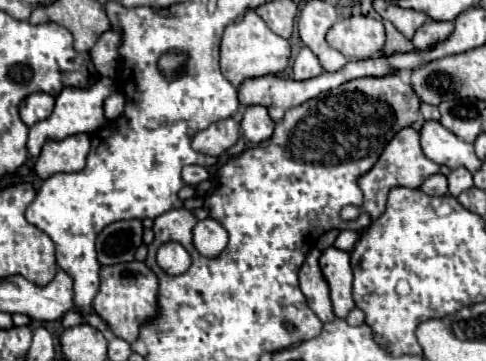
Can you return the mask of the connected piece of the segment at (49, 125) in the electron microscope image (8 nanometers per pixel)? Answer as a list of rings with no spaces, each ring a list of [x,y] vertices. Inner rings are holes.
[[[103,77],[101,81],[97,81],[89,91],[85,89],[75,89],[75,87],[67,87],[63,89],[57,99],[55,99],[55,109],[53,113],[43,119],[43,121],[37,121],[31,129],[29,129],[27,140],[27,151],[31,157],[39,157],[45,141],[53,139],[53,141],[61,141],[65,137],[71,137],[71,135],[77,135],[77,133],[91,133],[95,129],[99,129],[103,123],[105,123],[105,117],[103,117],[103,101],[105,97],[109,97],[113,93],[113,79],[109,77]]]

